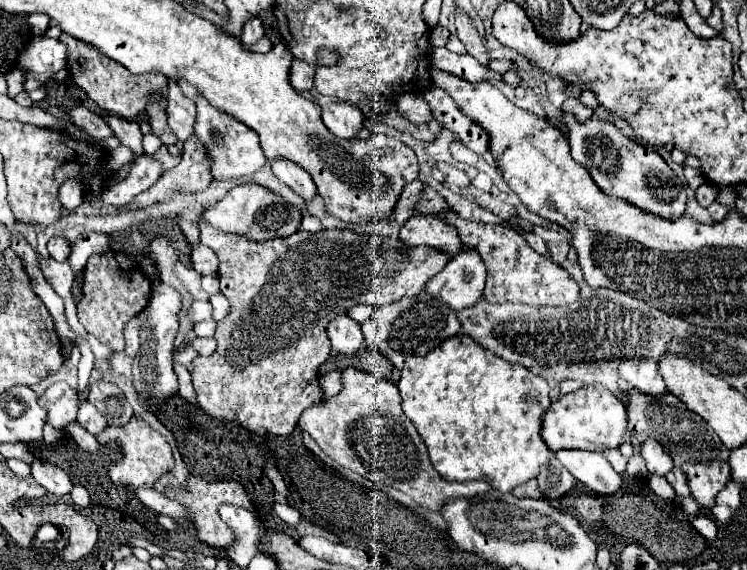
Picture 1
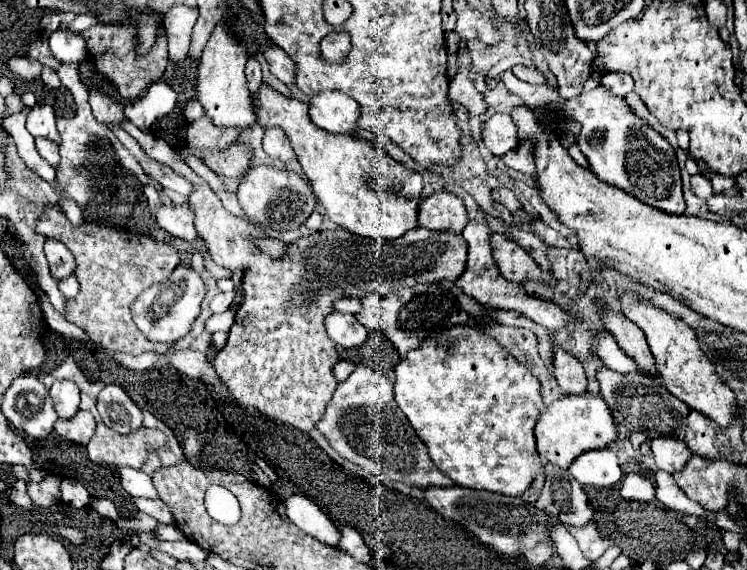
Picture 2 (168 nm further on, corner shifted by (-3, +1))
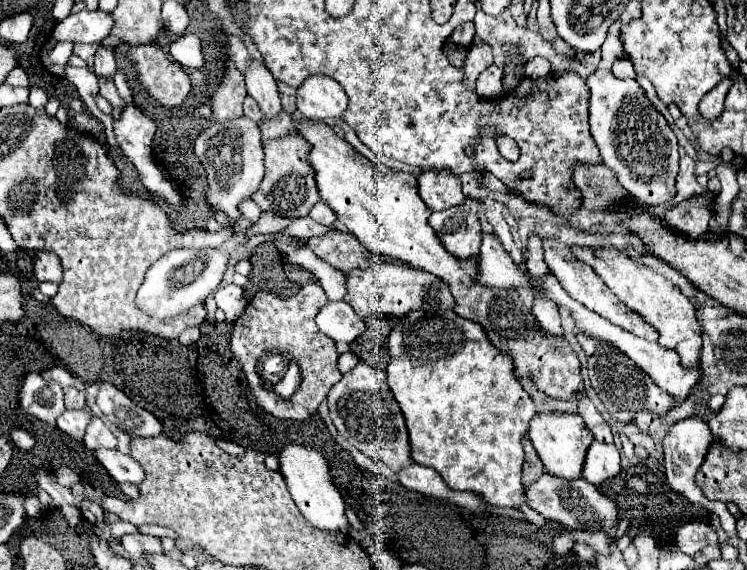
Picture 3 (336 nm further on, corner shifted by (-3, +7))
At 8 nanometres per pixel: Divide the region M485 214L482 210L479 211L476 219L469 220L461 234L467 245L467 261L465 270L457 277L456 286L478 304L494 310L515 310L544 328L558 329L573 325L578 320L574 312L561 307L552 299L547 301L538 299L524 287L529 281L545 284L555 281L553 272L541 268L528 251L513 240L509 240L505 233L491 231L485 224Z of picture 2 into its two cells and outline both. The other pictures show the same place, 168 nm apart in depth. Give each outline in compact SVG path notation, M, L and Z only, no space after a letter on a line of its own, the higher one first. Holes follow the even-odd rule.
M482 210L479 211L476 219L469 220L468 225L465 226L461 234L467 245L467 261L465 261L465 270L462 271L461 276L457 277L456 286L466 296L476 300L478 304L483 304L483 306L490 309L493 308L494 310L515 310L526 318L541 324L544 328L558 329L563 326L573 325L578 320L574 312L561 307L552 299L547 301L538 299L536 295L527 292L523 285L505 280L504 276L500 275L500 271L498 271L498 267L496 267L493 261L490 245L491 230L485 224L485 214Z
M491 231L490 241L493 261L505 280L523 286L529 281L545 284L555 281L553 272L541 268L528 251L509 240L505 233Z

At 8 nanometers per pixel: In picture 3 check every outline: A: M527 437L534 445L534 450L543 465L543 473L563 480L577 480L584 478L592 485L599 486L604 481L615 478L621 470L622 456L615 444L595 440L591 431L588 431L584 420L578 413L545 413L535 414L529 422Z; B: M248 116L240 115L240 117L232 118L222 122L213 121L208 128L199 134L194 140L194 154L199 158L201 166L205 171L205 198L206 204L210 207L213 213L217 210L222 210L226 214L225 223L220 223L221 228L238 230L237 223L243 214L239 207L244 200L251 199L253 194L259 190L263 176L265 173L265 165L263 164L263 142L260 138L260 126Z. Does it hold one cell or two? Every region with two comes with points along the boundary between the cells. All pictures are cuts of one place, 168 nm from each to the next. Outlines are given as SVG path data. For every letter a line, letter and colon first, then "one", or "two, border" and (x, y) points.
A: two, border (594, 439), (588, 446), (581, 477)
B: one

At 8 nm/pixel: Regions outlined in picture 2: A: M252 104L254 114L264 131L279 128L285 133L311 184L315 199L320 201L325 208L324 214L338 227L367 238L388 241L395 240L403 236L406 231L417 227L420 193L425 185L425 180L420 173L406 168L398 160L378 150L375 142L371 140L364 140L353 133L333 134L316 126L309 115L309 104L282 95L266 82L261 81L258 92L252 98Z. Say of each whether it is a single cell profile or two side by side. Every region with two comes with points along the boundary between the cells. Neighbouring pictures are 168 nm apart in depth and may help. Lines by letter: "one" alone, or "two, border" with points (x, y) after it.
A: one

